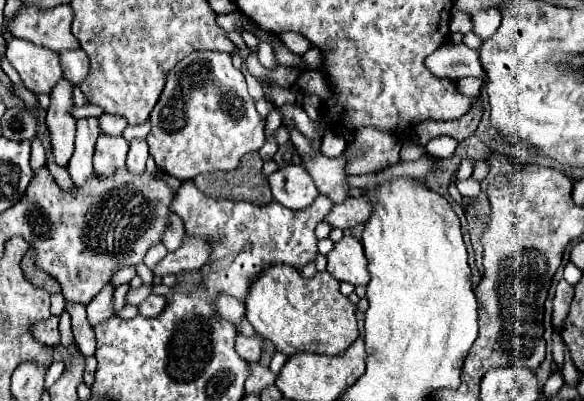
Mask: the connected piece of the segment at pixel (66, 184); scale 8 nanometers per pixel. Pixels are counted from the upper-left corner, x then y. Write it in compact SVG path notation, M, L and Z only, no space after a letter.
M51 150L47 153L47 160L48 160L47 166L48 166L51 174L55 178L56 182L58 183L58 185L63 190L72 191L72 189L74 187L74 183L71 180L67 169L62 168L62 167L56 165L56 163L54 163L54 155Z

